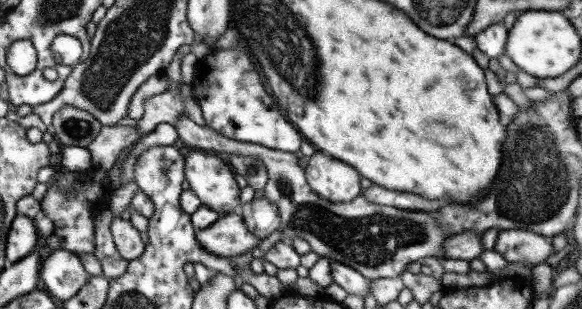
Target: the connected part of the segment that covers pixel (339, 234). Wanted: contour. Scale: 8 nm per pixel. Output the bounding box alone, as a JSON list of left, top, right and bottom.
[173,114,448,279]

